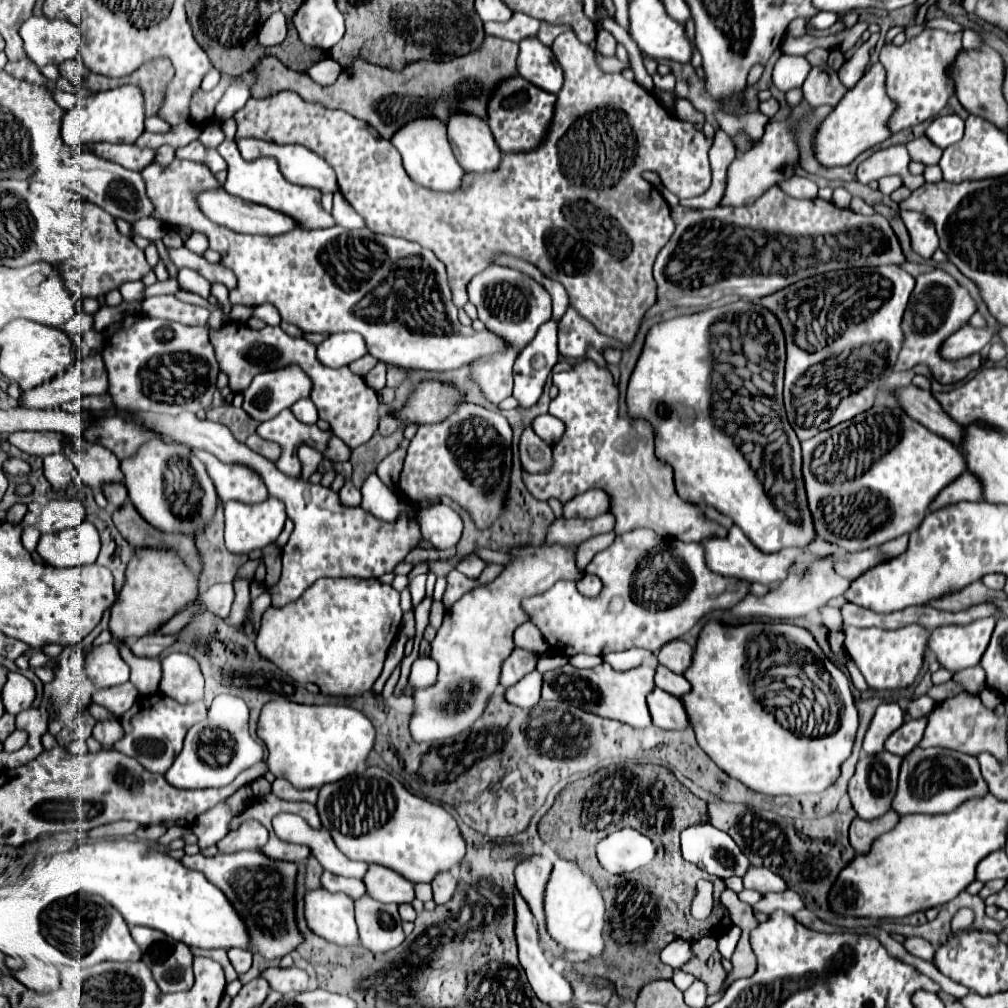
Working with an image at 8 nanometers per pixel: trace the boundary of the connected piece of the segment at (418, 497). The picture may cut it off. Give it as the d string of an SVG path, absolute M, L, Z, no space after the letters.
M459 403L455 413L451 413L447 419L435 425L421 425L417 435L411 439L403 463L403 473L399 475L399 493L403 495L401 499L409 503L421 503L421 501L439 501L441 497L447 495L471 515L477 529L491 527L501 517L501 511L505 513L511 483L511 437L513 437L511 425L501 413L489 411L475 403Z

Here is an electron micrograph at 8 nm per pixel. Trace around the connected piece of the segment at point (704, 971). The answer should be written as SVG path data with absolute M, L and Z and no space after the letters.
M703 937L693 943L693 949L697 953L695 959L691 959L687 965L681 969L685 973L695 975L703 983L707 983L709 995L715 995L725 989L725 979L727 971L721 965L721 953L717 949L717 939L715 937Z

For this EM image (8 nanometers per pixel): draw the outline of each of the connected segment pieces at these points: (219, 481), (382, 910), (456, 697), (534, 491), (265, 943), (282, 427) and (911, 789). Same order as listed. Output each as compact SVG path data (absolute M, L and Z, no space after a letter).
M191 447L191 453L205 463L207 473L213 479L217 495L223 503L229 499L241 503L259 503L269 495L261 477L257 473L251 473L251 469L243 469L239 465L223 465L211 453L195 447Z
M361 897L355 901L355 919L361 945L373 953L391 951L405 941L403 923L395 903L387 905L371 897Z
M539 545L511 551L513 561L491 583L465 593L451 609L447 609L441 629L431 643L431 659L439 663L437 685L425 691L413 691L417 705L411 719L411 735L415 741L445 739L461 733L475 721L491 693L499 683L501 661L513 651L513 631L527 621L521 611L521 599L547 591L561 579L581 579L575 567L575 547Z
M585 359L585 361L581 361L581 363L575 363L571 371L555 373L555 375L553 375L553 381L555 381L555 385L557 385L557 389L559 389L559 395L551 401L549 413L555 415L555 417L559 417L559 419L565 423L565 435L563 435L563 441L553 447L553 449L555 449L555 469L553 469L553 473L549 473L549 475L529 475L529 473L523 473L523 481L525 481L525 485L527 485L527 489L529 489L529 493L531 493L535 499L547 501L549 497L557 497L557 499L563 503L563 501L569 501L571 495L579 495L579 493L585 493L585 491L589 491L589 489L601 489L601 491L605 491L605 493L609 495L609 499L611 499L611 513L613 513L613 517L615 517L615 529L613 529L613 531L615 531L617 535L619 535L619 533L627 533L627 531L631 531L631 529L639 529L639 527L653 529L653 531L659 533L659 535L679 537L681 541L701 541L703 537L707 537L707 533L727 533L727 529L723 529L723 527L719 527L717 523L705 519L705 515L701 513L699 507L695 507L695 505L683 501L683 499L677 495L675 485L673 485L673 467L667 465L665 461L661 461L661 459L655 455L655 429L653 429L653 425L651 425L647 419L641 419L641 417L639 417L639 419L635 419L635 417L631 417L631 415L619 417L619 387L615 385L613 375L611 375L607 369L601 369L601 367L597 367L591 359Z
M239 851L239 853L217 853L215 857L185 855L183 865L199 869L205 877L215 883L231 901L239 917L243 919L249 933L249 949L261 957L273 961L297 949L303 943L303 933L297 927L295 913L295 877L297 863L271 859L261 851Z
M289 409L281 411L277 417L273 417L269 421L263 421L257 427L257 433L267 441L279 443L281 455L275 461L275 467L281 473L287 473L291 477L301 475L301 463L297 457L297 449L303 443L313 445L319 451L327 451L329 441L335 435L333 431L329 431L329 433L321 431L317 425L305 425L305 423L297 421Z
M915 747L901 763L899 789L893 801L893 809L899 815L949 813L957 809L963 801L979 797L979 793L987 793L987 783L983 781L979 763L973 755L961 751L949 751L943 747L929 747L929 749Z

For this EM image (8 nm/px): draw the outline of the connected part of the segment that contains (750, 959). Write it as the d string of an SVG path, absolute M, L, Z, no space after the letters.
M751 919L749 923L743 925L743 933L741 933L741 939L737 943L737 949L731 957L731 963L733 963L733 971L731 971L731 979L739 979L739 977L751 977L757 969L757 957L751 949L751 943L749 943L749 933L757 927L759 923L755 919Z

